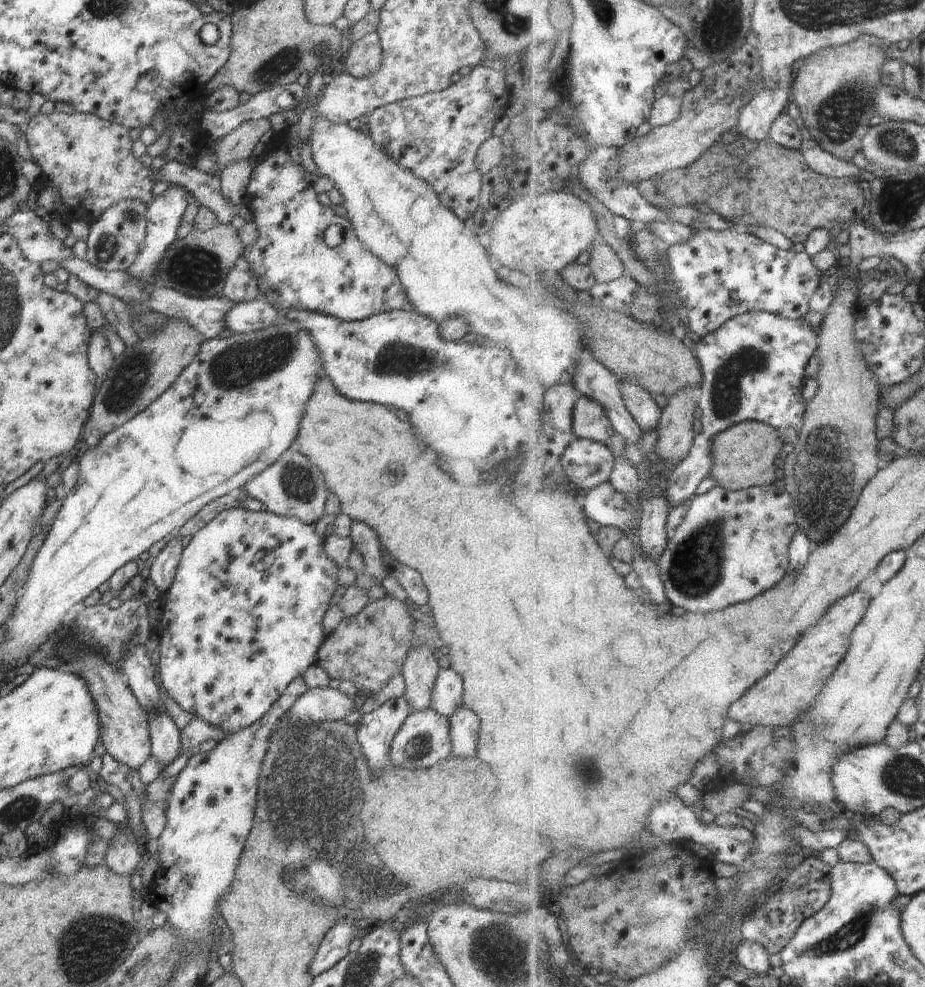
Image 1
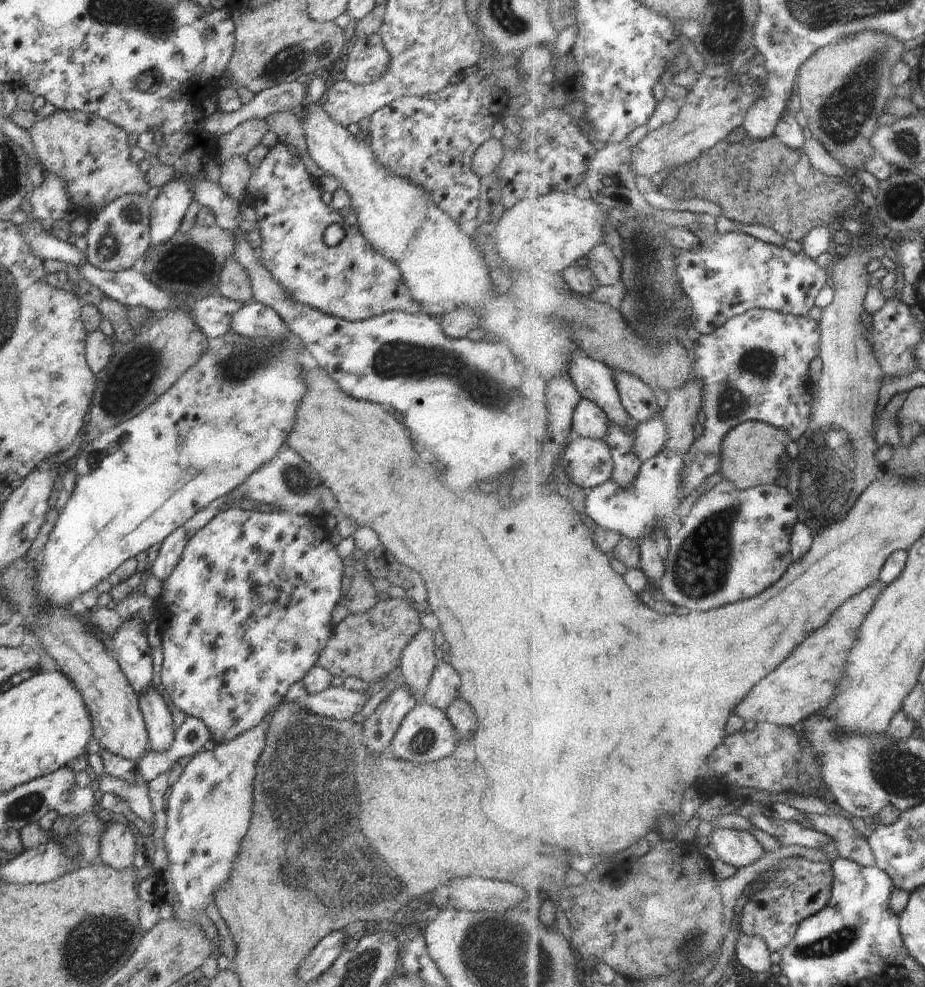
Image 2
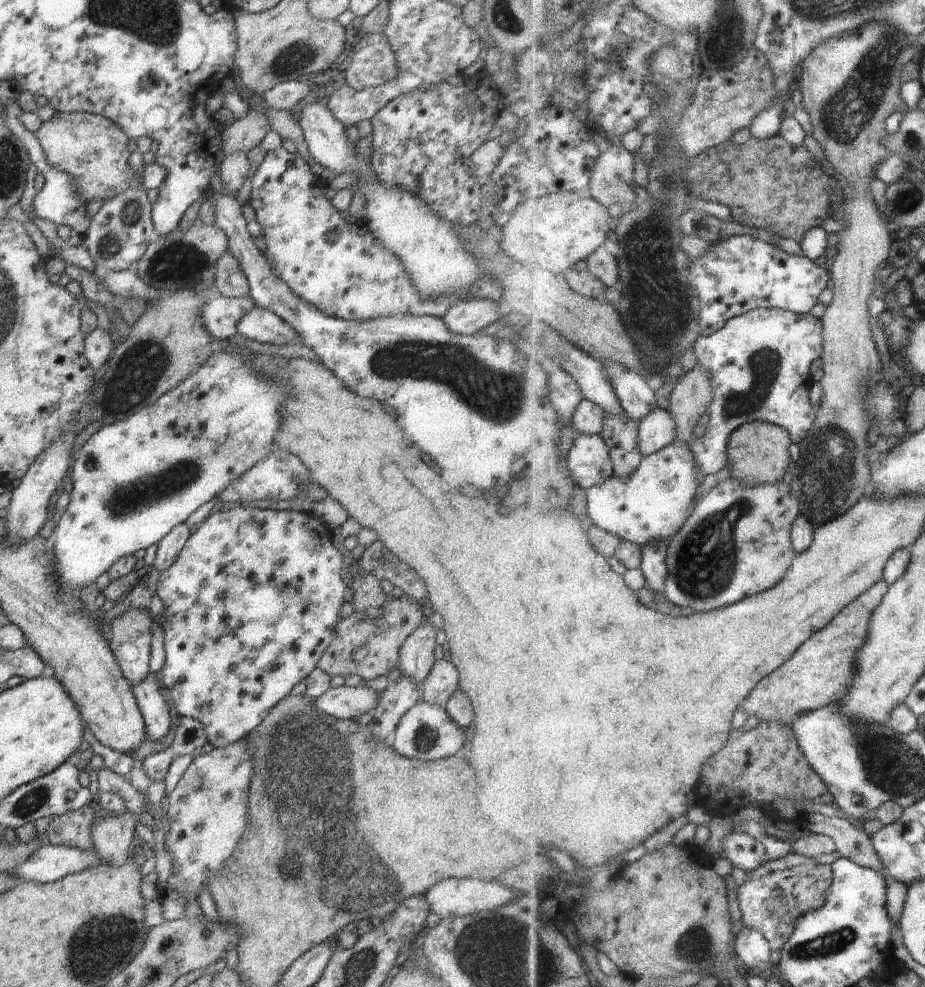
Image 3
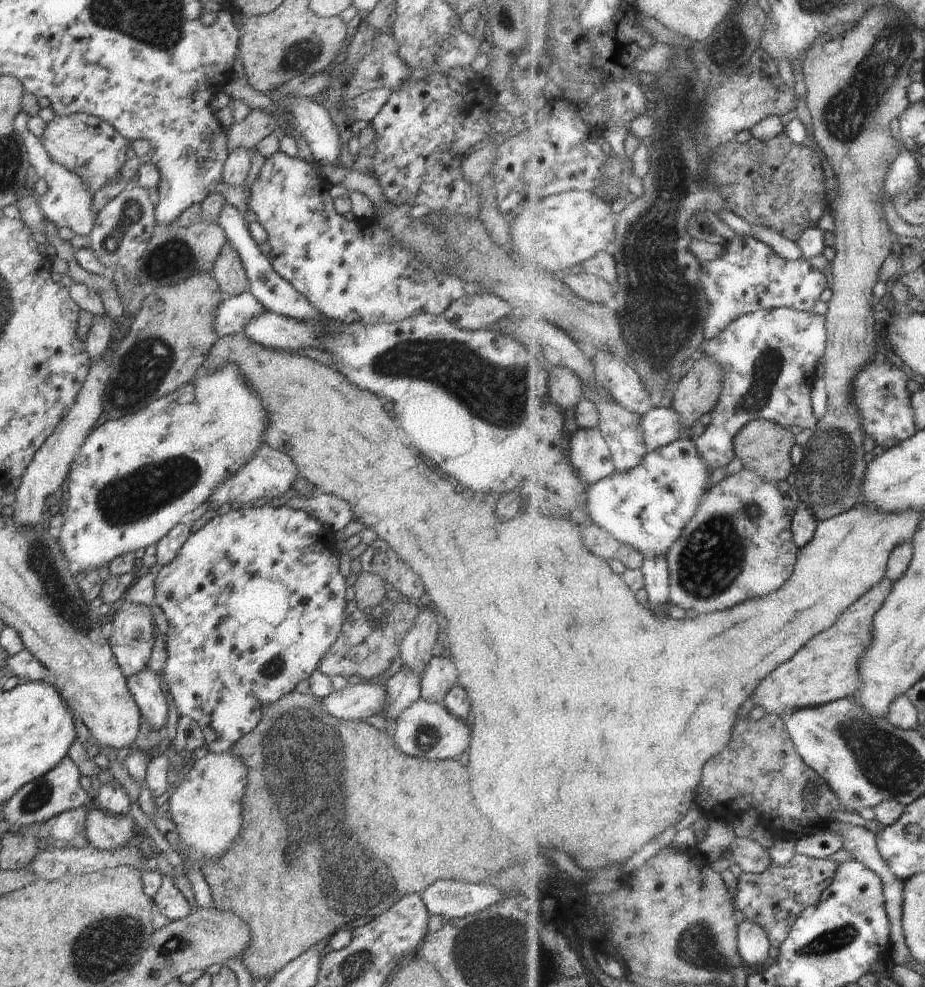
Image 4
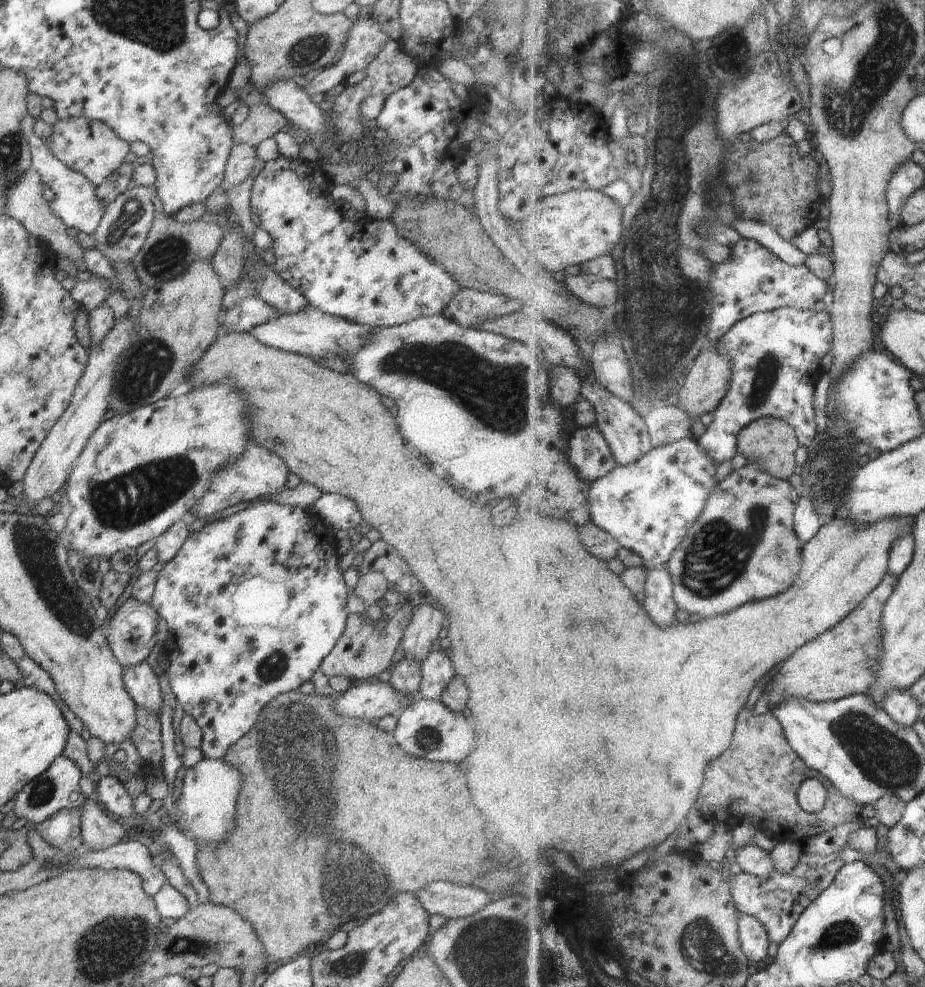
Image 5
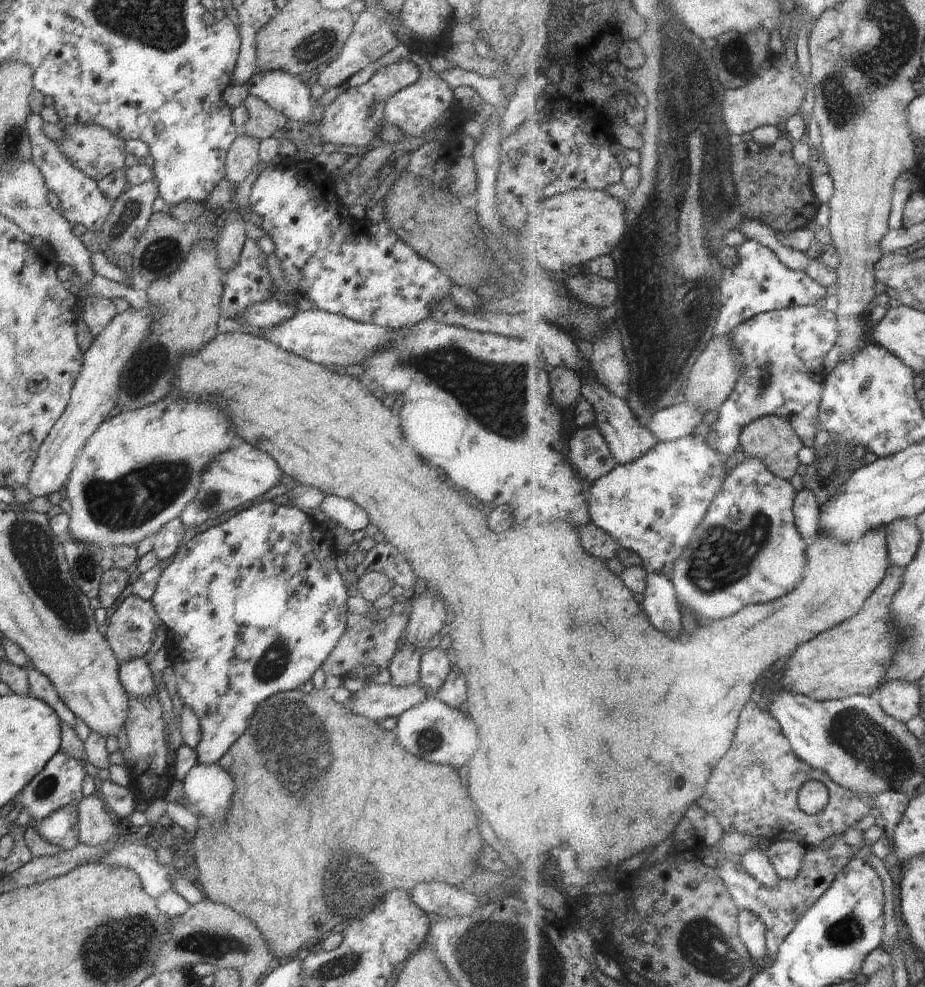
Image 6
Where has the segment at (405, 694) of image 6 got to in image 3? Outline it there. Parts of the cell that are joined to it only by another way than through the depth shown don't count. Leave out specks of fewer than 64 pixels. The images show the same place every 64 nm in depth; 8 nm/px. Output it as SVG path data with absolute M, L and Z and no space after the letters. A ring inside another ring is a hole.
M344 684L337 688L330 687L326 694L315 698L312 704L316 710L336 720L354 720L374 710L379 700L380 692L366 685L352 687Z

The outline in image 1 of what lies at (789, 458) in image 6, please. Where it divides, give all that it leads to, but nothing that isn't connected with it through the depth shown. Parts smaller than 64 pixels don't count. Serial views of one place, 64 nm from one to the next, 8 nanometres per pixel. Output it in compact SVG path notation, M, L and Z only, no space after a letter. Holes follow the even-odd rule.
M746 421L718 434L714 440L716 466L712 474L717 484L732 491L748 490L758 485L773 485L778 480L776 462L787 446L782 441L780 432L780 429L760 421Z

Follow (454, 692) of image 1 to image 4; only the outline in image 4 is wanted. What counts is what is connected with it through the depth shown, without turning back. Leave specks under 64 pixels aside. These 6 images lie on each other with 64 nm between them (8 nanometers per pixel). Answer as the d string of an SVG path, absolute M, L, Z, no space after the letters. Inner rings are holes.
M432 656L421 676L421 697L444 706L444 696L458 683L458 669L448 658Z

